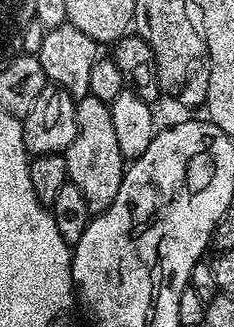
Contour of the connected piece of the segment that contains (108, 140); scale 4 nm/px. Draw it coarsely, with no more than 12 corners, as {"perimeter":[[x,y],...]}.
{"perimeter":[[76,99],[68,181],[90,211],[119,193],[127,159],[109,103]]}

